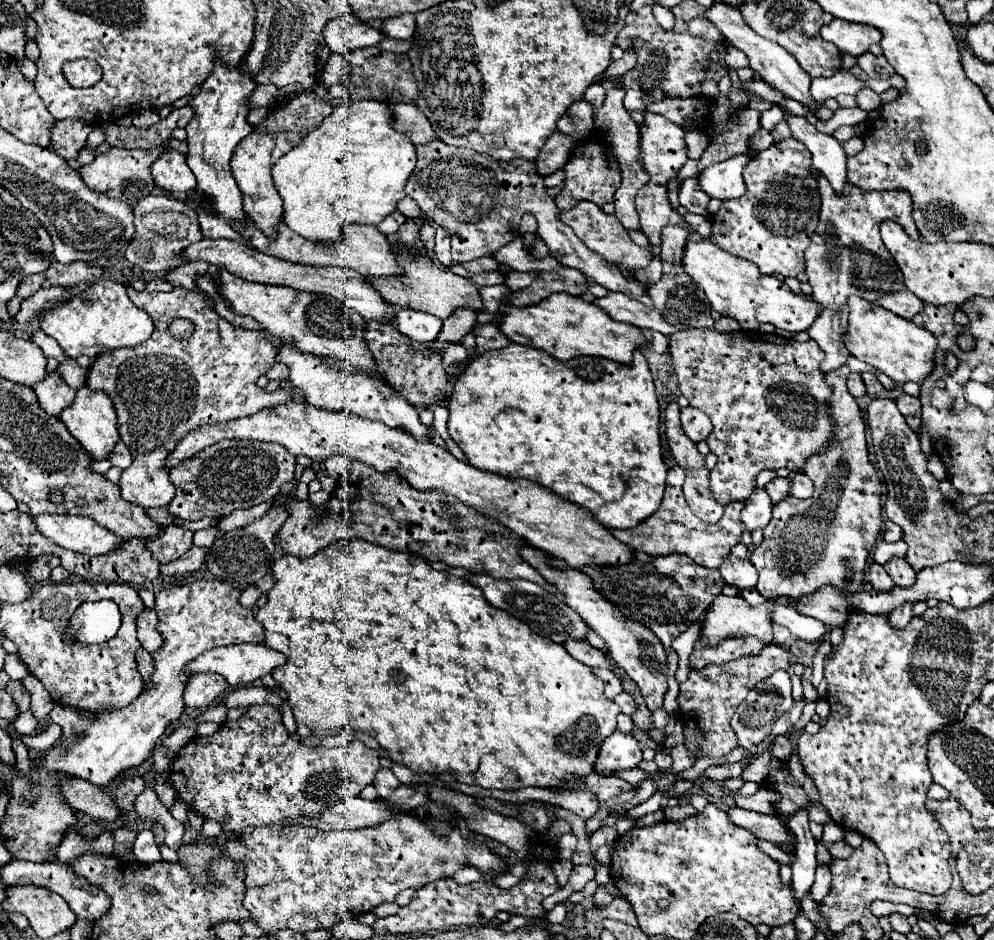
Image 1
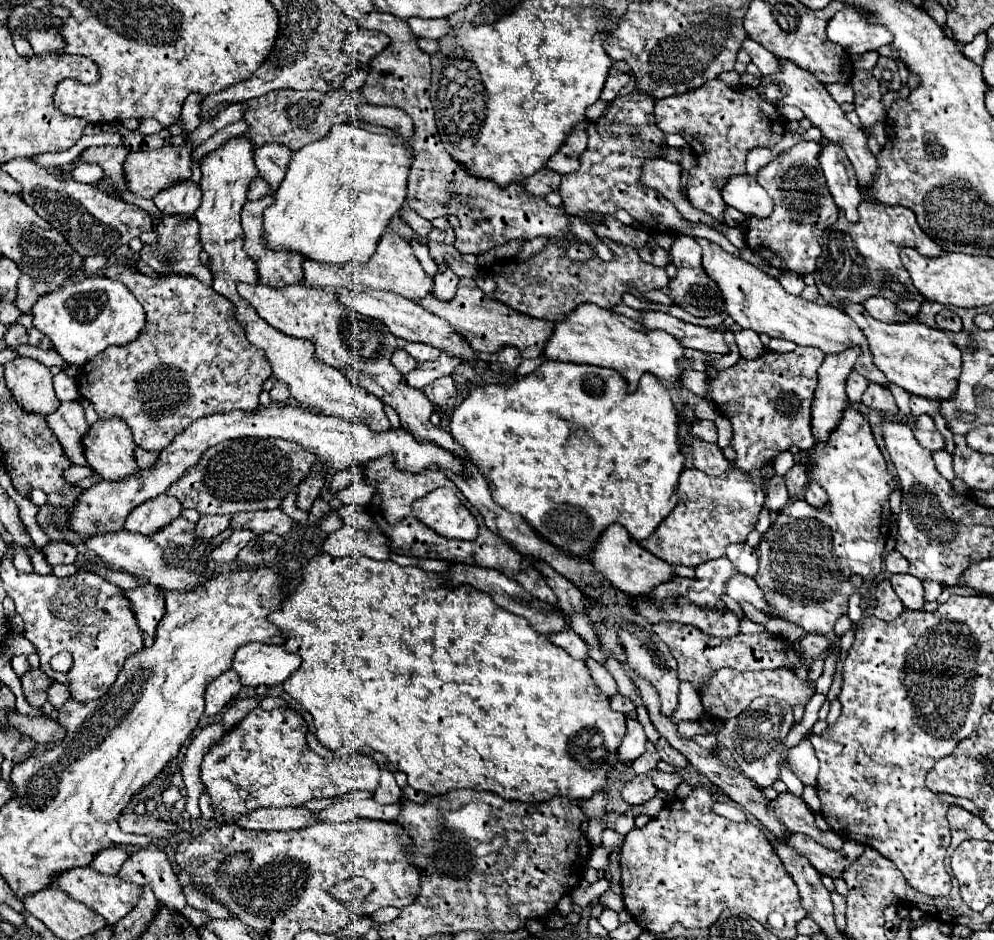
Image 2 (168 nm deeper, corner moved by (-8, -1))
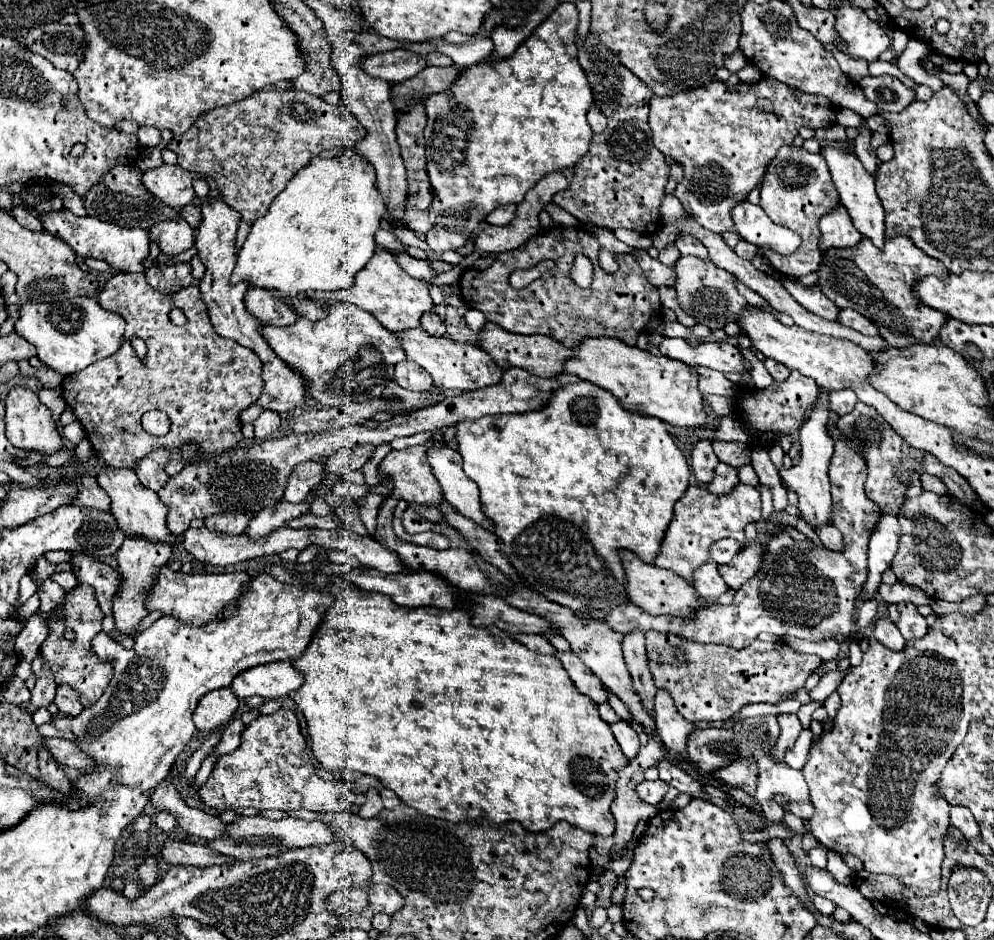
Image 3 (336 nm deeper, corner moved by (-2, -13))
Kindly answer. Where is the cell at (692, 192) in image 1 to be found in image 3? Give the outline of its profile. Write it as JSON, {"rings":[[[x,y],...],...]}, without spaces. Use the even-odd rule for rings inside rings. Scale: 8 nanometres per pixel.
{"rings":[[[771,77],[751,85],[711,81],[671,97],[653,95],[649,107],[655,147],[683,165],[683,181],[677,185],[675,197],[703,229],[719,235],[733,227],[731,209],[743,203],[749,191],[761,183],[779,147],[791,145],[799,135],[799,127],[823,129],[833,125],[837,113],[837,107],[827,97],[793,95],[789,85]],[[761,97],[769,97],[773,103],[769,113],[757,107]]]}

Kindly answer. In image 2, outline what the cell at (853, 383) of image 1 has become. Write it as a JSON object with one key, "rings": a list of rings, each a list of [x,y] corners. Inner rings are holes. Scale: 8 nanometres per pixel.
{"rings":[[[853,371],[847,377],[847,397],[849,397],[849,401],[851,403],[859,403],[861,401],[861,395],[867,389],[867,385],[869,385],[869,381],[863,375],[859,375],[857,371]]]}

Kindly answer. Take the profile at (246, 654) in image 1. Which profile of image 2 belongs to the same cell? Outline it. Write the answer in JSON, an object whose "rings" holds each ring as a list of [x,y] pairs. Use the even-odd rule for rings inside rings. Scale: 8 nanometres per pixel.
{"rings":[[[247,643],[233,657],[241,685],[281,685],[301,665],[301,657],[287,653],[281,645]]]}

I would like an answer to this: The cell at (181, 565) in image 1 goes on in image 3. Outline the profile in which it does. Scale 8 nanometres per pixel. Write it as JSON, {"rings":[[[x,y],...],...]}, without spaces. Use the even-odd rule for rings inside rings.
{"rings":[[[281,499],[281,501],[277,501],[275,505],[269,505],[267,509],[259,511],[259,513],[253,517],[253,521],[251,521],[249,529],[247,529],[247,535],[249,535],[249,537],[255,537],[255,539],[265,537],[271,529],[279,529],[279,527],[287,525],[287,521],[289,521],[291,517],[299,517],[299,515],[303,515],[307,509],[309,509],[309,503],[307,503],[307,501],[293,505],[293,503],[287,503],[285,499]]]}

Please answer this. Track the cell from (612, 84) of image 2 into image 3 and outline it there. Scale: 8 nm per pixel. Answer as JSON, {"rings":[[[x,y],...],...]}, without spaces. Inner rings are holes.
{"rings":[[[591,107],[591,109],[589,109],[587,119],[589,119],[589,125],[591,125],[593,133],[603,133],[603,131],[605,131],[605,127],[607,127],[607,119],[603,117],[603,113],[599,113],[597,107]]]}

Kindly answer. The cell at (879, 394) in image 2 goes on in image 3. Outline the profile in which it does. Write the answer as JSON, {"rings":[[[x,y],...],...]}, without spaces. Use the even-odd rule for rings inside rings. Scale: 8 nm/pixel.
{"rings":[[[857,403],[855,409],[849,415],[839,417],[837,429],[841,431],[845,441],[865,457],[865,463],[869,467],[869,477],[867,477],[867,483],[865,483],[867,497],[871,501],[875,501],[875,505],[881,509],[881,513],[897,515],[899,507],[903,505],[905,491],[907,491],[907,485],[903,485],[897,479],[903,439],[897,437],[897,433],[885,423],[885,419],[873,407],[867,407],[863,403]]]}

